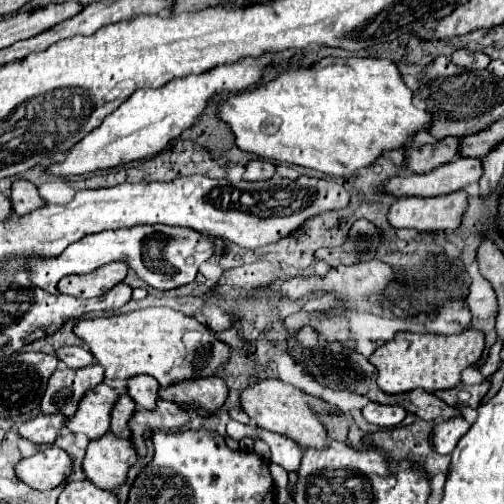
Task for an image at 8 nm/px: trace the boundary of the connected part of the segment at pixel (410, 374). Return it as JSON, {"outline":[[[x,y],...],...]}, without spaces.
{"outline":[[[463,330],[453,336],[439,334],[417,334],[417,332],[397,332],[393,340],[379,346],[369,362],[377,366],[377,384],[387,394],[401,394],[415,388],[435,392],[439,388],[453,388],[461,382],[461,370],[473,366],[485,350],[485,334],[479,330]]]}

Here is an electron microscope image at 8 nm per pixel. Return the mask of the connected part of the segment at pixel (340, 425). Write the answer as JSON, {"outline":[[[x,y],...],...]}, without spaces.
{"outline":[[[341,414],[339,418],[337,416],[325,416],[323,424],[327,426],[327,432],[331,434],[331,438],[335,438],[339,442],[345,442],[347,428],[349,428],[349,420],[347,420],[345,414]]]}

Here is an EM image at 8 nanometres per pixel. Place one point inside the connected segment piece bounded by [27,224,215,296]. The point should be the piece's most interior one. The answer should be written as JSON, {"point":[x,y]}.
{"point":[165,257]}

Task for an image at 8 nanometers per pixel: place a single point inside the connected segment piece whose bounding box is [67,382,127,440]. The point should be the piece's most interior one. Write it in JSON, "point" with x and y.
{"point":[93,418]}

